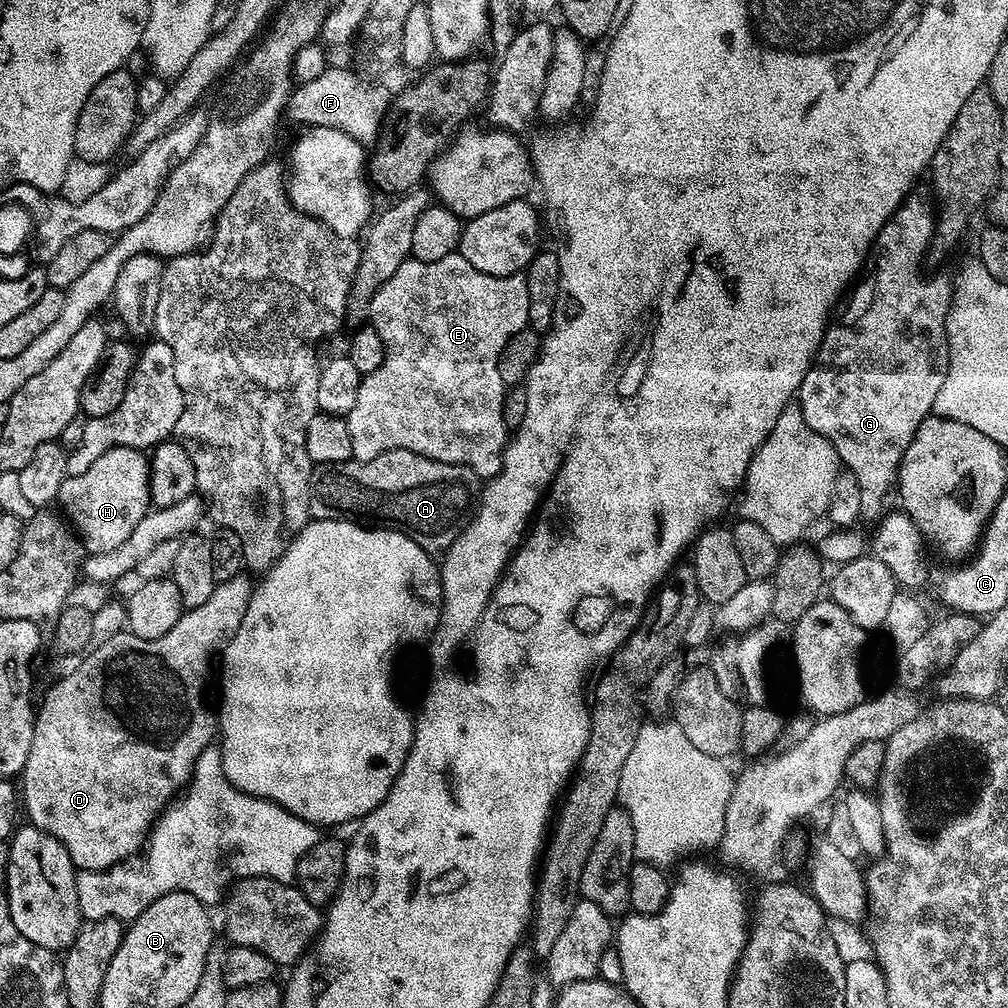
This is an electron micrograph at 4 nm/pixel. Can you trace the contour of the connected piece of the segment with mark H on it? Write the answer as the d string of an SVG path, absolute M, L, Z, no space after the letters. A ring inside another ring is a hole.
M138 448L106 450L106 454L102 454L90 470L86 470L86 474L68 475L64 479L58 504L64 507L63 515L82 537L82 543L89 553L122 546L122 542L130 538L134 526L138 526L150 510L149 457Z

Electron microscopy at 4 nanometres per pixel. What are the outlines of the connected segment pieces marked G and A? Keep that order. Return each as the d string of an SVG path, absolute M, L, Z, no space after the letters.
M909 194L896 207L894 215L876 236L870 252L868 277L851 289L852 297L840 321L829 323L825 328L816 359L806 378L802 378L798 393L798 403L810 430L822 434L822 438L834 446L841 465L854 474L862 498L860 520L864 522L879 522L893 511L900 463L918 426L922 426L927 416L933 415L932 407L948 369L948 335L944 324L952 305L954 284L944 276L927 276L920 269L924 264L924 251L934 240L937 213L926 197L916 195Z
M395 448L369 460L315 465L308 487L308 510L313 520L351 520L388 528L406 534L429 554L443 554L468 525L481 491L482 477L474 470Z

